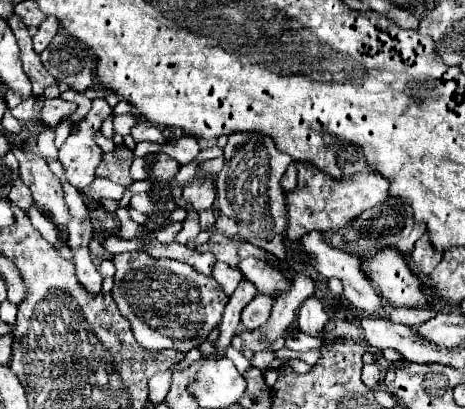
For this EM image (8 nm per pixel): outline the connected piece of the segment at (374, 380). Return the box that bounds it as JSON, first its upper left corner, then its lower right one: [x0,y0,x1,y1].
[362,364,380,388]

